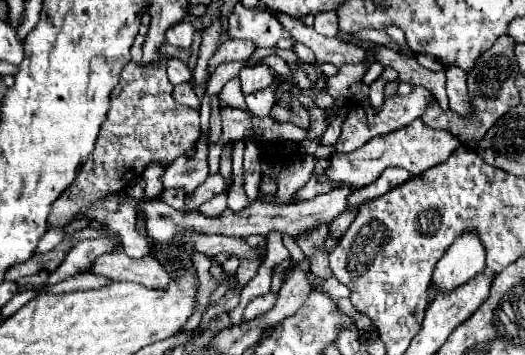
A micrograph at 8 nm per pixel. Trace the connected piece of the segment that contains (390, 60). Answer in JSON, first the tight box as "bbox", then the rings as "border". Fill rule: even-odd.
{"bbox":[376,46,449,110],"border":[[[378,46],[376,50],[378,50],[376,60],[382,62],[384,66],[392,66],[398,72],[398,78],[396,78],[398,82],[408,82],[410,86],[422,86],[422,88],[430,90],[436,96],[436,100],[440,102],[442,109],[448,110],[449,102],[446,90],[444,90],[446,78],[444,78],[442,70],[432,72],[432,70],[420,66],[416,58],[406,58],[384,46]]]}

